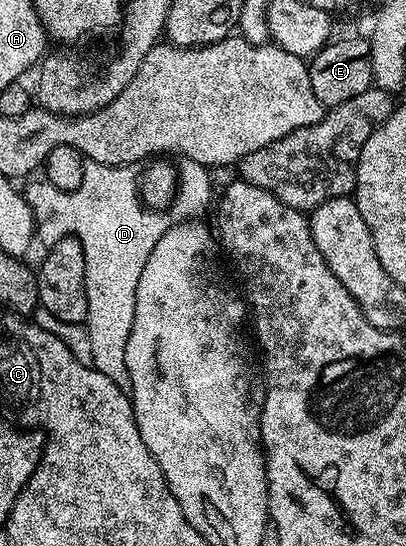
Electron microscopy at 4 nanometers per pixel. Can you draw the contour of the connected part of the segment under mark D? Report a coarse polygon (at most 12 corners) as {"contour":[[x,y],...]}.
{"contour":[[133,166],[24,187],[46,247],[79,240],[90,354],[129,390],[139,278],[171,227]]}

